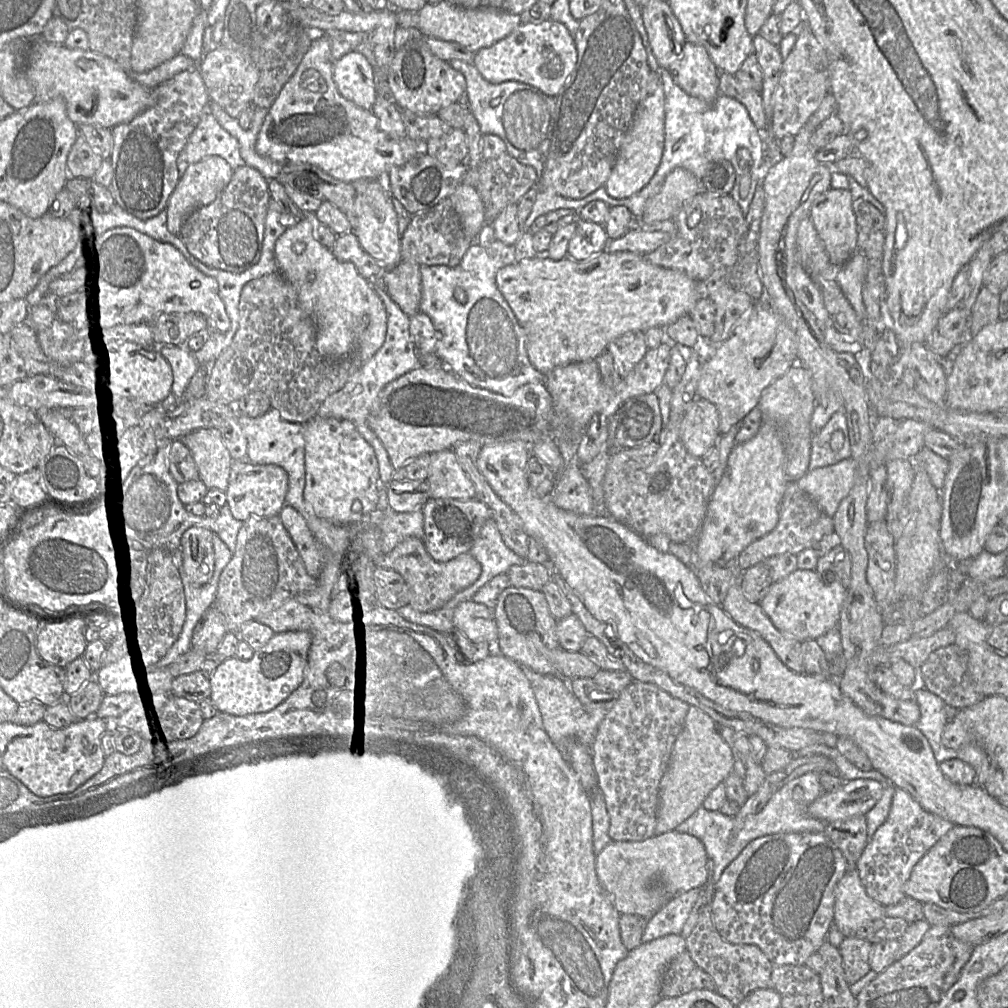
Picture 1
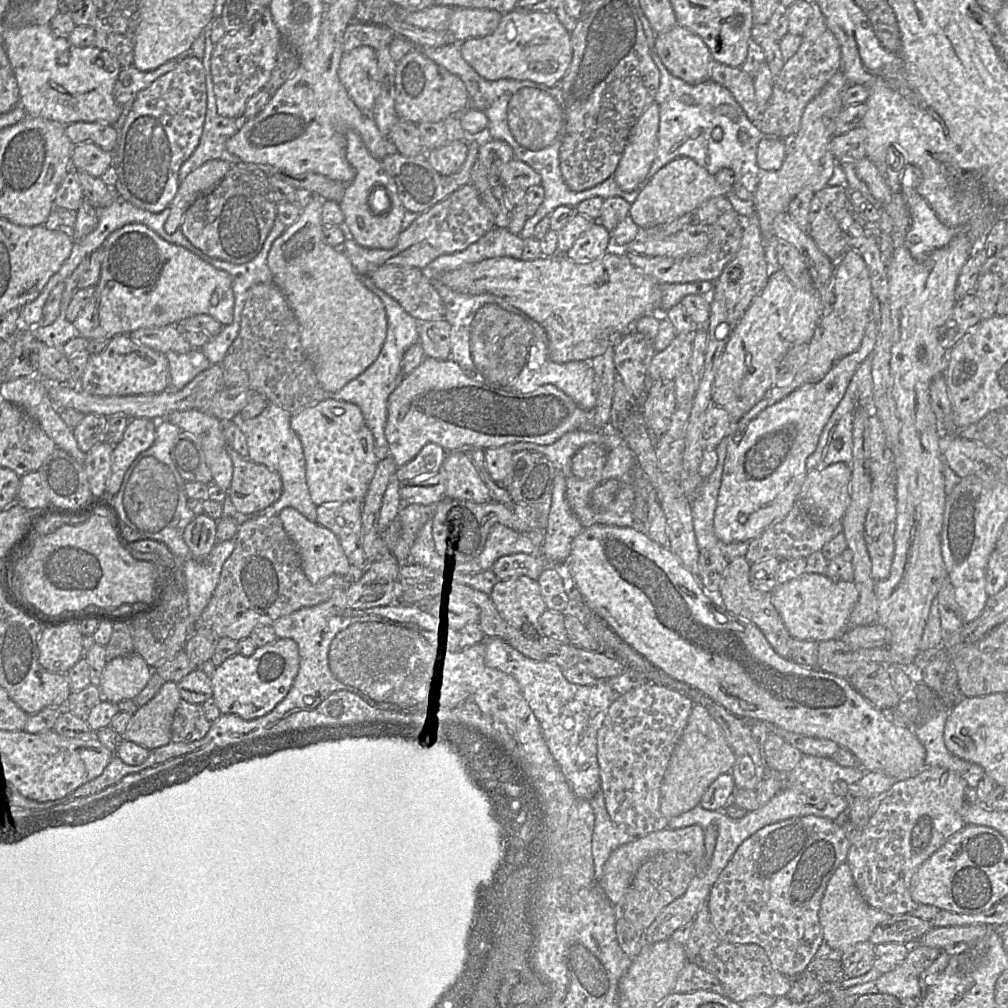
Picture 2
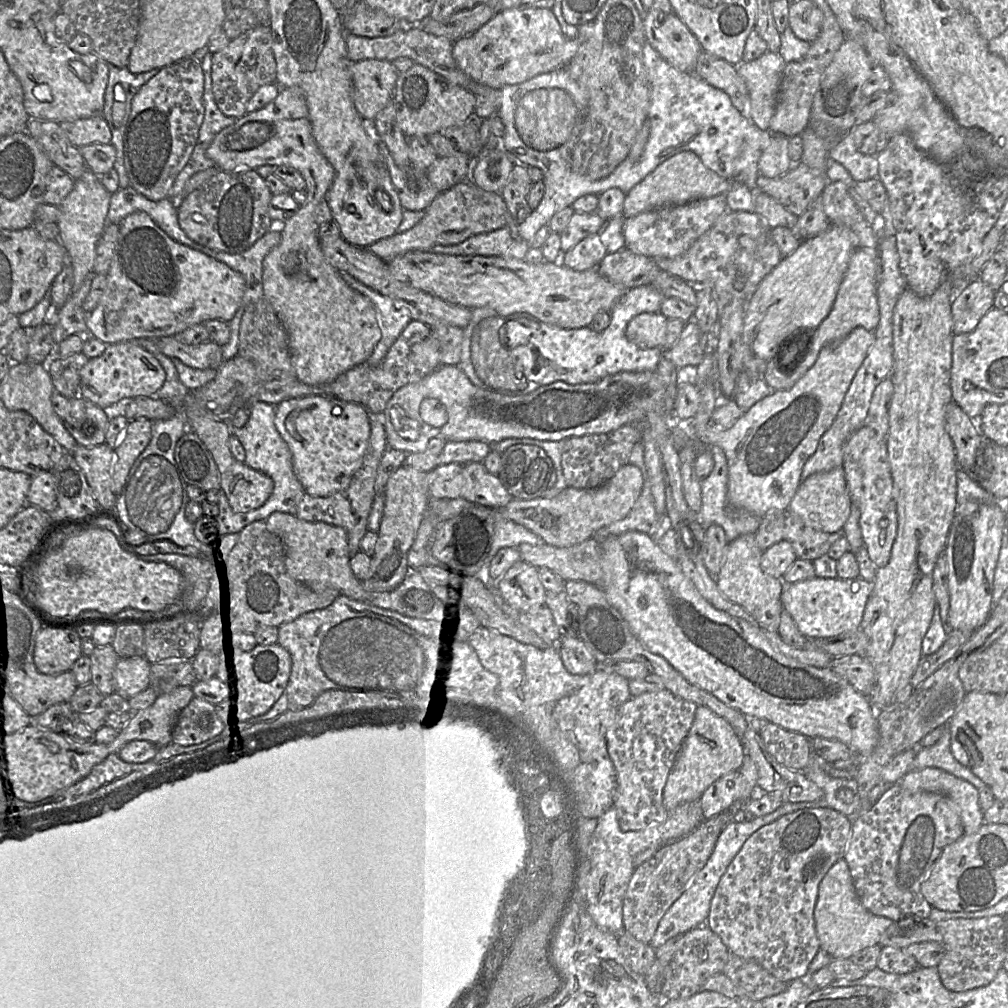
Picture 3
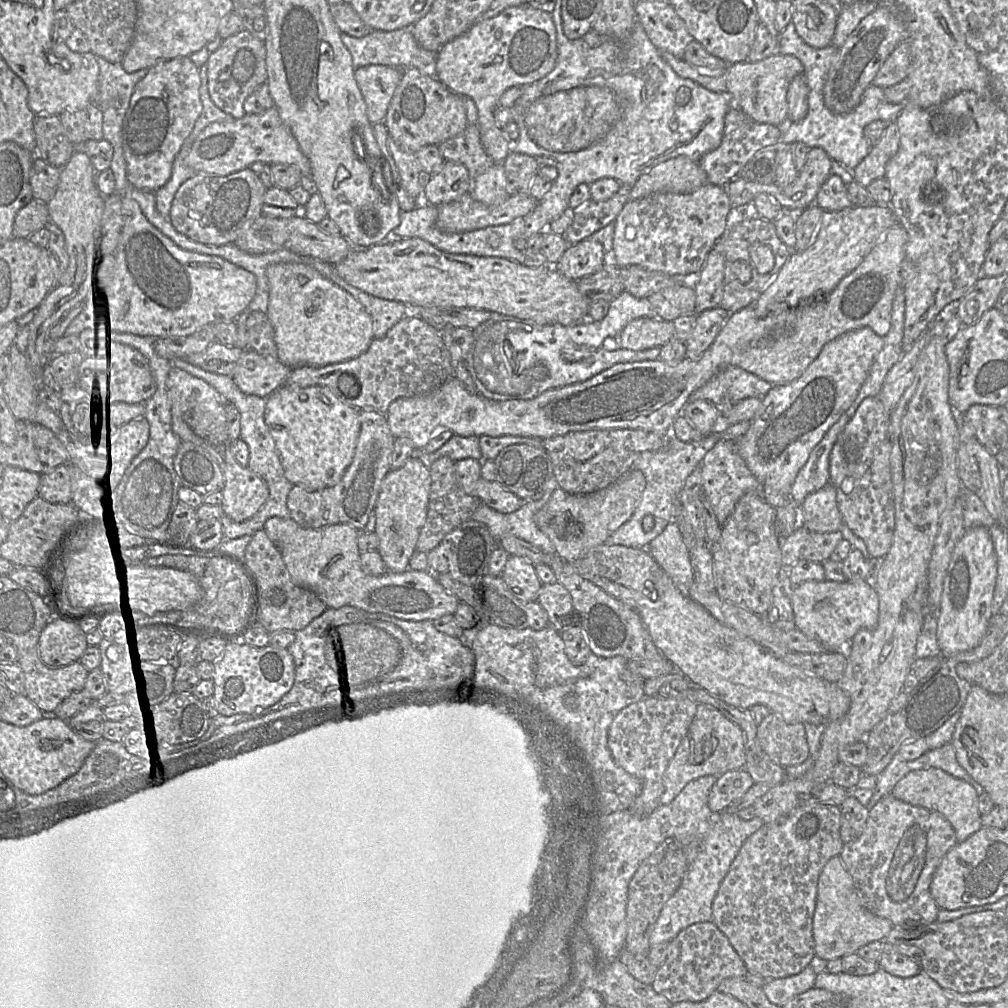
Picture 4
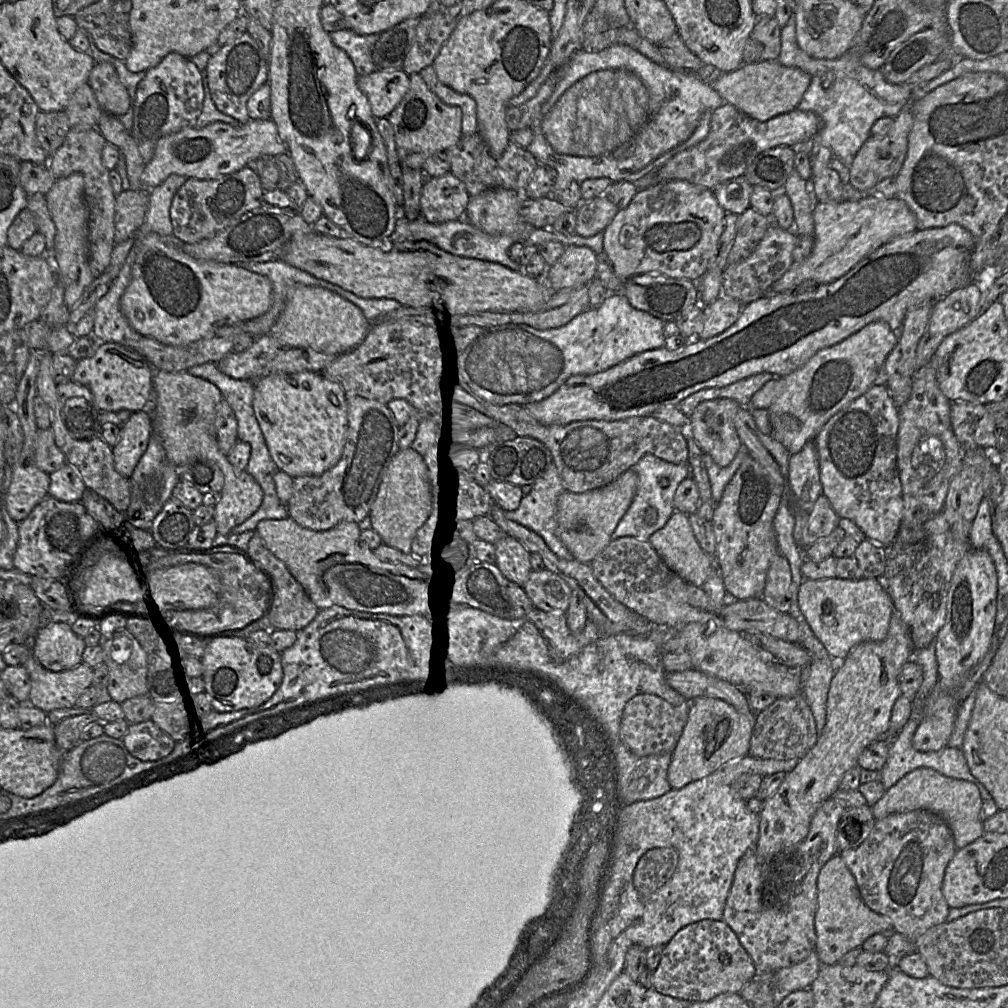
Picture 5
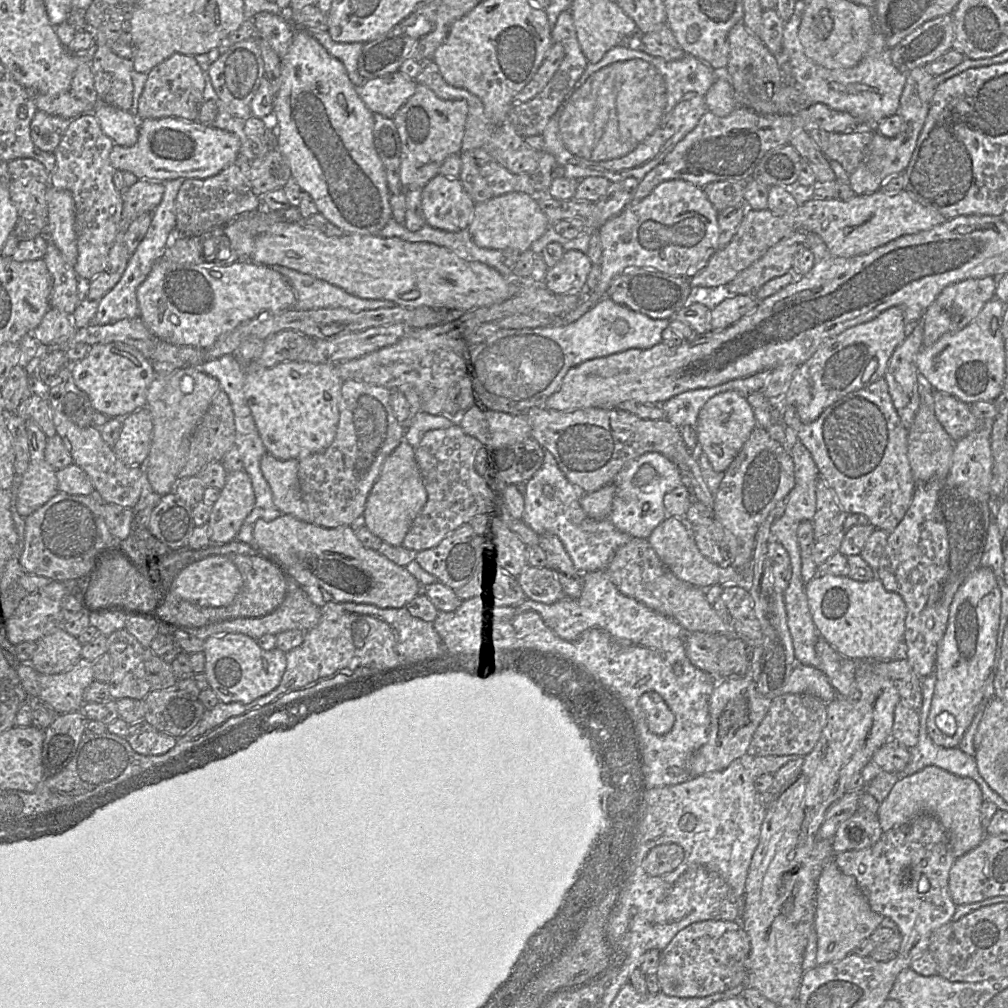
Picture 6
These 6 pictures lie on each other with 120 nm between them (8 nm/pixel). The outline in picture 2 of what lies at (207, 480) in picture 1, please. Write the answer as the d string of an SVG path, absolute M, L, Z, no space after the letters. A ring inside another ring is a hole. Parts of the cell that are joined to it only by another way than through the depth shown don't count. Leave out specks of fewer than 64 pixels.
M199 410L173 412L166 420L177 425L182 431L196 436L210 468L212 483L227 491L232 482L233 464L226 450L228 445L224 436L226 424Z

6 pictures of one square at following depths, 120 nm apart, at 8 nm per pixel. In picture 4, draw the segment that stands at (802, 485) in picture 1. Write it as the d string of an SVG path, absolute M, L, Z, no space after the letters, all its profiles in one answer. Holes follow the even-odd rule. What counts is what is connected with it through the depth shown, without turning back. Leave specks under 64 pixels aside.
M830 483L809 494L799 507L800 525L811 533L838 531L843 524L836 499L836 490Z

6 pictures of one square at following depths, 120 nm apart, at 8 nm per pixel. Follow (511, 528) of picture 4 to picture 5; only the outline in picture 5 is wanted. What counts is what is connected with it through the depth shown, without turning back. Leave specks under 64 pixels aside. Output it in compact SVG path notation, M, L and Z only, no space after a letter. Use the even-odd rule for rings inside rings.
M550 464L538 479L532 491L524 496L514 511L504 511L506 518L534 531L543 538L549 549L558 557L574 560L559 537L557 530L557 500L565 491L555 464Z

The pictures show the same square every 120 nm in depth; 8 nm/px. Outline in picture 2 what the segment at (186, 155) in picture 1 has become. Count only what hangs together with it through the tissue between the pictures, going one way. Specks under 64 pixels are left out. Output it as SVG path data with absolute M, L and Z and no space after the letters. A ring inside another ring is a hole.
M211 25L204 29L205 51L202 64L205 70L207 107L203 131L193 154L182 164L179 171L180 182L192 171L209 160L220 159L232 165L240 162L227 148L227 141L235 135L244 122L244 118L227 118L218 113L216 97L211 76L211 58L215 45L211 41Z

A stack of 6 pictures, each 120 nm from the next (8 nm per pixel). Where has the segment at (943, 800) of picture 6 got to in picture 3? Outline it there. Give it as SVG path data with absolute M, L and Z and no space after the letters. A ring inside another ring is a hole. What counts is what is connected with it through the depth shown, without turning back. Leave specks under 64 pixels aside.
M936 767L908 771L900 781L911 793L933 792L949 797L958 807L964 834L976 833L984 823L979 790L969 782Z

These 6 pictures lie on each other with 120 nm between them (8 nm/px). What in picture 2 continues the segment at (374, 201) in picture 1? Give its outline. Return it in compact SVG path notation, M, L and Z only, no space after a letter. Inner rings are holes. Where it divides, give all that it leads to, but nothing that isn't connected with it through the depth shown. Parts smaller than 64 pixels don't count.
M347 130L345 132L346 140L346 159L349 164L356 170L355 178L347 184L345 194L339 203L339 206L344 214L344 226L349 231L348 238L353 238L360 246L371 249L392 249L396 246L400 233L401 226L405 216L406 209L403 206L396 183L393 178L386 172L382 162L374 158L366 146L364 145L360 135L354 130ZM372 194L374 196L381 196L384 194L386 200L390 200L388 210L384 213L377 213L372 210L370 206L370 199Z

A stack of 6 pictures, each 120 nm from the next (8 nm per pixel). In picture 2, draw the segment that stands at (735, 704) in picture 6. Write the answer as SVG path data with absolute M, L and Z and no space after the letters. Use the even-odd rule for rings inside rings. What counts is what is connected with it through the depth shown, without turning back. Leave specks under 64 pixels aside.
M694 704L686 727L670 757L660 787L660 811L670 820L699 805L700 800L715 779L731 771L735 756L728 746L720 725L708 710Z

